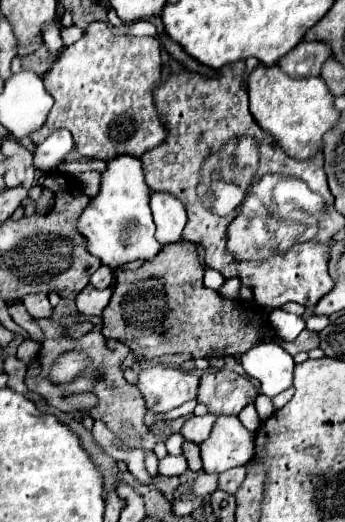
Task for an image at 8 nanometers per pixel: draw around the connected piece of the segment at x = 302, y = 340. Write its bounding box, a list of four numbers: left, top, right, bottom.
[280,329,320,357]

